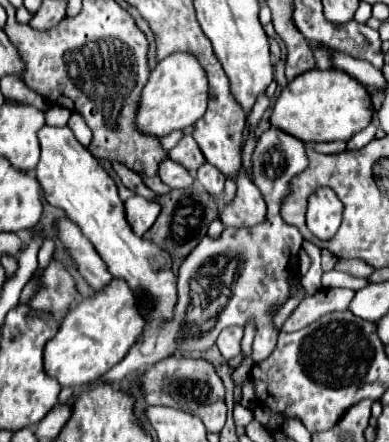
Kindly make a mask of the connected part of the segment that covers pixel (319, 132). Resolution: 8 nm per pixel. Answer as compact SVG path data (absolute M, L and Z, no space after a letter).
M311 69L295 77L279 93L273 113L269 117L271 127L277 127L305 143L321 141L349 141L357 131L365 129L371 123L373 111L369 93L365 87L339 69Z

